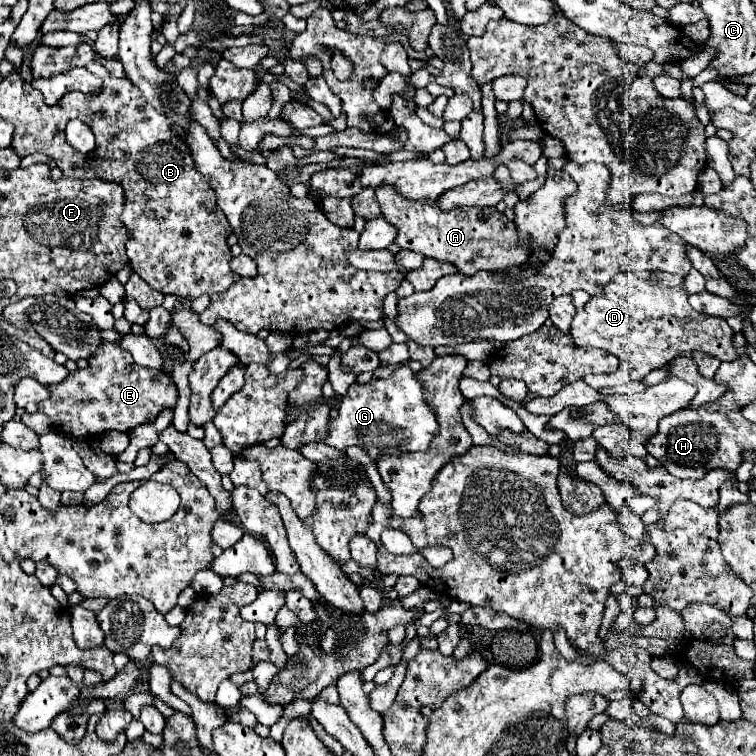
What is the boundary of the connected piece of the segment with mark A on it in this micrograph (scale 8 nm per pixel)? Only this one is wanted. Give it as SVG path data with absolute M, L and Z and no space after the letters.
M377 189L377 203L383 219L397 227L395 243L401 249L423 253L439 261L447 261L463 275L475 275L481 269L499 271L511 265L523 265L531 257L529 241L519 239L517 225L503 213L493 209L457 209L455 213L439 213L435 201L407 201L393 189Z

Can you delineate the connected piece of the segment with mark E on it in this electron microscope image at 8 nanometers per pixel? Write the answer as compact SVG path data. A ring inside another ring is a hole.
M101 341L95 355L91 355L87 361L89 361L89 365L85 369L75 369L61 383L49 385L47 389L49 389L51 397L39 403L39 411L45 413L51 419L53 427L57 431L65 433L67 437L95 439L97 435L101 435L105 431L131 433L137 425L155 421L163 409L175 409L175 405L177 405L175 383L167 375L165 375L165 379L161 379L161 371L157 371L157 369L147 369L147 367L135 365L135 361L131 361L131 355L123 353L123 349L119 349L119 345Z

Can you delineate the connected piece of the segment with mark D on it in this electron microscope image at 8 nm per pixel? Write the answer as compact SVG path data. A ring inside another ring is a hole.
M633 273L615 275L605 293L591 297L585 307L577 309L571 335L579 347L591 345L617 355L623 367L609 375L587 374L583 381L594 389L641 381L647 373L659 369L669 359L693 351L713 355L719 361L735 361L735 349L731 347L733 331L725 319L695 313L691 305L687 305L687 297L689 293L681 287L663 289L651 285L647 279L637 279Z

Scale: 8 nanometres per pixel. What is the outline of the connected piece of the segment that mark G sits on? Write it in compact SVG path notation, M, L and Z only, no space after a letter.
M409 367L395 369L387 379L371 379L367 383L355 383L341 399L339 417L329 423L327 445L339 451L347 447L361 447L377 463L381 457L429 451L433 437L439 433L437 413L427 401L423 387L415 379Z

